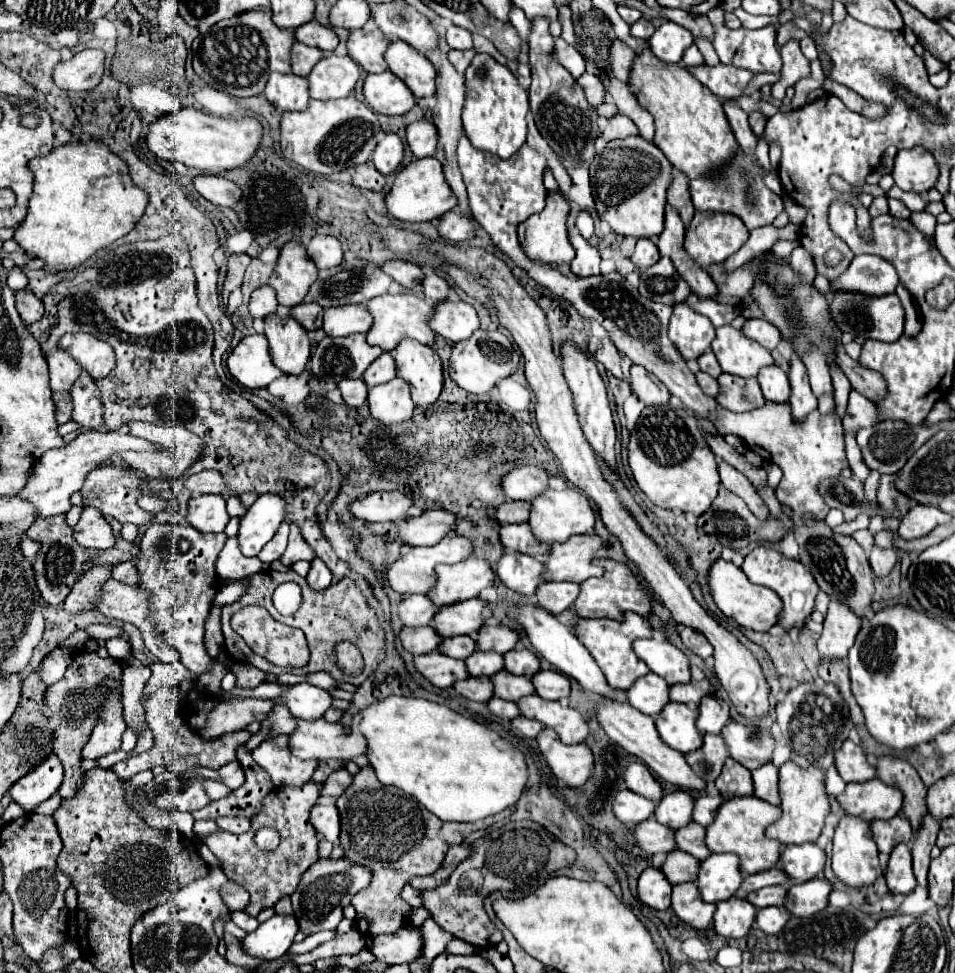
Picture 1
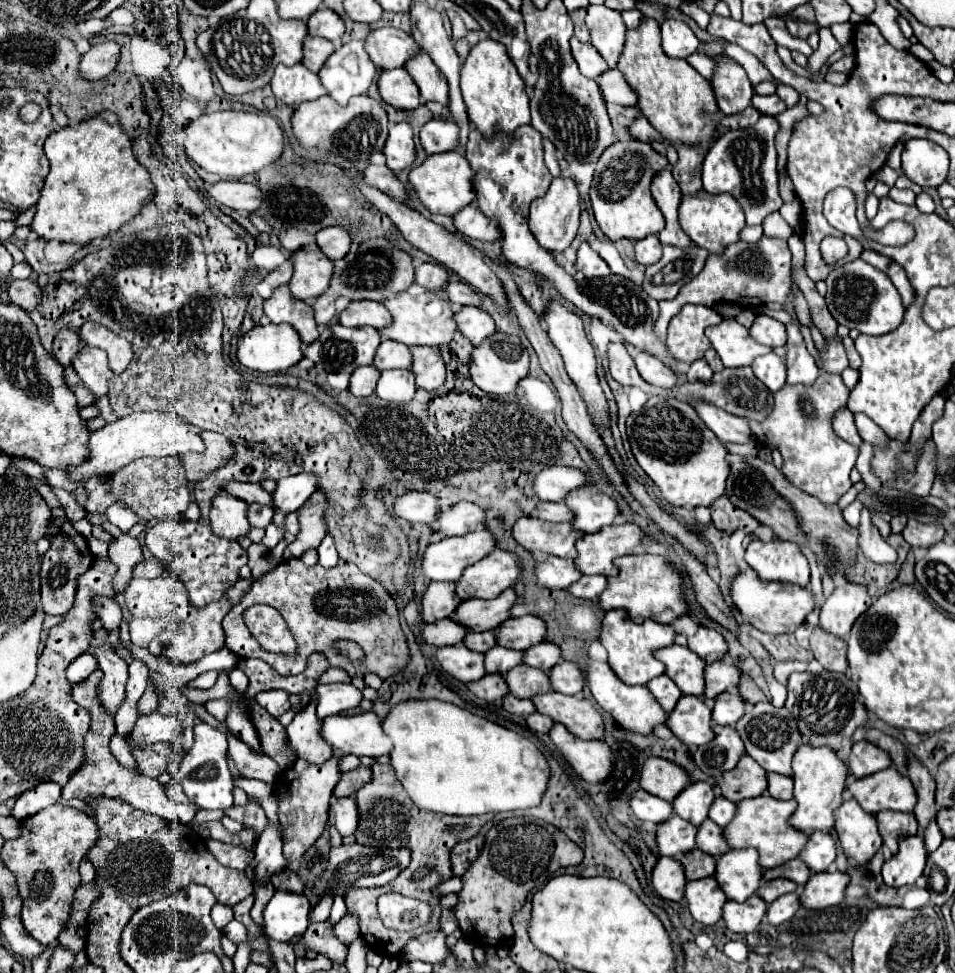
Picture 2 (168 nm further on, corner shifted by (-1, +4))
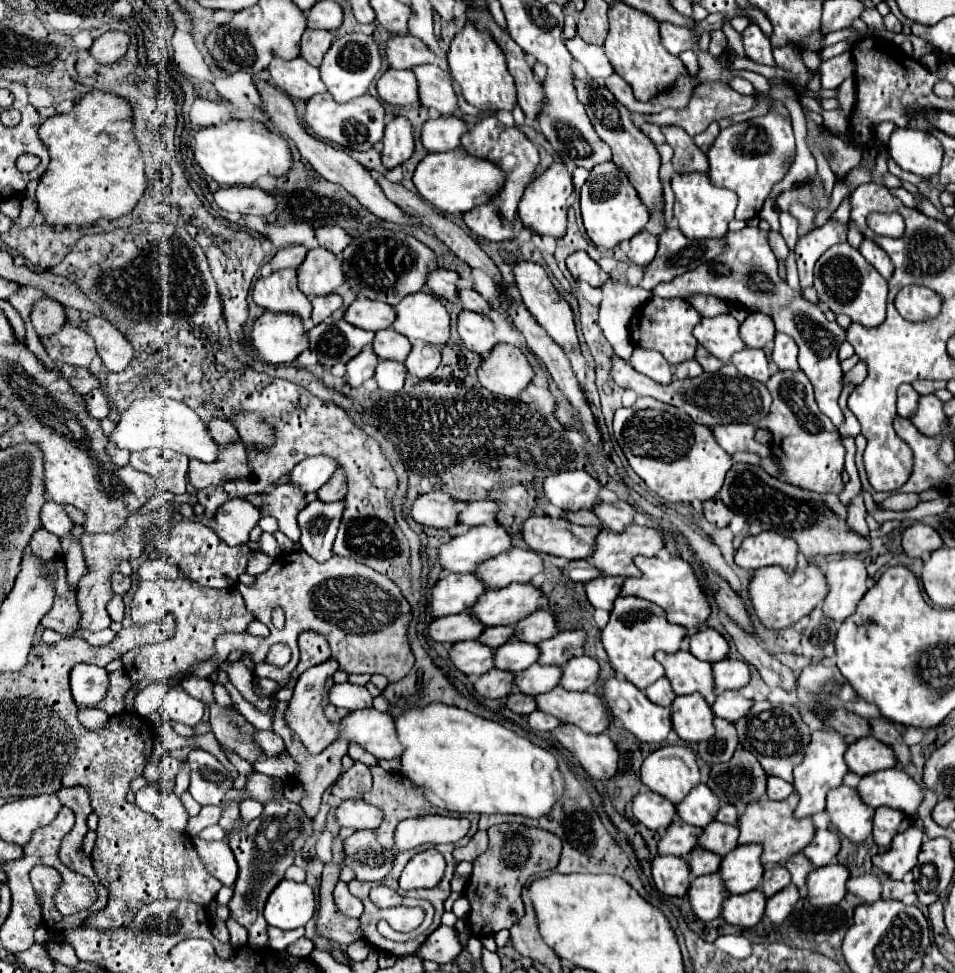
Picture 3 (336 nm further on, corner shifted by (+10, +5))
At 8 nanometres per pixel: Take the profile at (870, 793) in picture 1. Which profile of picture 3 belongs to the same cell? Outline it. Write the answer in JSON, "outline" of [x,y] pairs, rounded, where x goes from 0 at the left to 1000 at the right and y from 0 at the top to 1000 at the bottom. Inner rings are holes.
{"outline":[[[942,789],[921,791],[903,798],[896,814],[911,830],[932,828],[949,839],[955,839],[965,824],[963,808]]]}

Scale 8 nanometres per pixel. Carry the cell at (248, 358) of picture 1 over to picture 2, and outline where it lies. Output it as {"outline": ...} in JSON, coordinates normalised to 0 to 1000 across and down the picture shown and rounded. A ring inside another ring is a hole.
{"outline":[[[277,330],[269,336],[265,336],[263,340],[259,340],[248,357],[248,369],[250,373],[254,373],[261,379],[269,379],[269,381],[277,381],[277,383],[296,383],[303,377],[311,375],[315,371],[317,363],[315,363],[315,346],[309,340],[309,336],[305,336],[303,332],[284,332]]]}

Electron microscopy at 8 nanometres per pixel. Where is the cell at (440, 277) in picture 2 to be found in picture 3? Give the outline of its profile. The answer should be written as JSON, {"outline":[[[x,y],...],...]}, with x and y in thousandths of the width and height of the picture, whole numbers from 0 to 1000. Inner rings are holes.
{"outline":[[[457,275],[457,277],[450,277],[450,280],[448,280],[446,294],[450,296],[452,302],[463,304],[463,306],[467,306],[469,310],[477,310],[477,298],[480,298],[480,296],[477,296],[477,288],[480,288],[480,282],[477,282],[477,280]]]}

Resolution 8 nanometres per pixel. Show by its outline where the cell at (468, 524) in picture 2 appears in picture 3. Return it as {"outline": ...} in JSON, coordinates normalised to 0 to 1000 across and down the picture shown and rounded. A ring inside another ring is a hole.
{"outline":[[[490,516],[488,522],[480,528],[480,539],[486,541],[505,541],[515,539],[521,520],[517,516]]]}

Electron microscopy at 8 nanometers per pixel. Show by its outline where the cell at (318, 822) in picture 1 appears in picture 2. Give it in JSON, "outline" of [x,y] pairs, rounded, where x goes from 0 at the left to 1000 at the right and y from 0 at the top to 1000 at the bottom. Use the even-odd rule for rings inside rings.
{"outline":[[[359,819],[351,827],[347,827],[347,844],[359,860],[370,858],[376,846],[374,823],[370,819]]]}

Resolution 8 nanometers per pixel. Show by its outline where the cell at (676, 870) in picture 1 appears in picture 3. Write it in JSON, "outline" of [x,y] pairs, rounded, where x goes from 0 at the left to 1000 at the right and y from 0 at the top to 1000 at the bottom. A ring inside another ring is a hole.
{"outline":[[[727,872],[723,876],[723,882],[720,882],[720,890],[723,890],[723,896],[725,900],[737,900],[737,898],[746,898],[746,896],[752,896],[752,878],[748,876],[741,876],[741,874],[735,874],[735,872]]]}

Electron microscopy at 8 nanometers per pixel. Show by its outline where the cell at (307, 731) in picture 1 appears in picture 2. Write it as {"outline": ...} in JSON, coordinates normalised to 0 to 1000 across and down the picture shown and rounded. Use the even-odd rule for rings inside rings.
{"outline":[[[391,731],[342,737],[338,741],[338,760],[361,776],[397,778],[409,774],[409,760],[399,747],[399,737]]]}

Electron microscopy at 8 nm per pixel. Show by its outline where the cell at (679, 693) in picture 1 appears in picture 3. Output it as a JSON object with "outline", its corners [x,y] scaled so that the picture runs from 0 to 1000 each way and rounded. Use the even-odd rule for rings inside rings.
{"outline":[[[758,676],[750,682],[746,682],[746,693],[748,693],[748,709],[758,711],[758,709],[773,709],[783,703],[785,699],[785,689],[779,680]]]}

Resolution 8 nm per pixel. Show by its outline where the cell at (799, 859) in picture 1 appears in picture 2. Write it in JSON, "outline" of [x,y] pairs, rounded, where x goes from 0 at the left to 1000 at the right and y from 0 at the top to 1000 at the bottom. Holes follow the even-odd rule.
{"outline":[[[853,854],[853,856],[849,856],[847,866],[839,875],[837,883],[841,883],[845,887],[845,891],[849,891],[851,897],[868,895],[874,885],[874,879],[876,879],[874,868],[876,866],[868,854]]]}

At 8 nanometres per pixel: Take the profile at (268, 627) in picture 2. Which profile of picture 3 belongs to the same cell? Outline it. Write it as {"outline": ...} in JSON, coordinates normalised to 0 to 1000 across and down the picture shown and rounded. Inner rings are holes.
{"outline":[[[195,594],[184,596],[161,596],[147,598],[145,606],[138,613],[136,629],[140,639],[157,639],[165,637],[172,631],[180,629],[184,635],[184,654],[172,658],[170,662],[153,662],[142,664],[128,674],[130,689],[138,699],[138,707],[131,715],[131,729],[141,732],[140,718],[143,713],[142,705],[149,699],[155,701],[174,701],[186,691],[195,689],[199,682],[218,678],[224,672],[224,658],[232,650],[255,650],[266,635],[264,629],[258,627],[255,617],[247,604],[212,604]]]}

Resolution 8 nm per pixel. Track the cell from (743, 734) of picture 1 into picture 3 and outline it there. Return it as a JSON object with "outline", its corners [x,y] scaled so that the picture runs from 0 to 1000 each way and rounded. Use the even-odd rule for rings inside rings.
{"outline":[[[804,719],[794,721],[787,726],[787,730],[769,742],[775,758],[775,767],[792,775],[794,783],[806,798],[815,798],[823,804],[829,804],[829,789],[840,783],[842,769],[848,758],[848,748],[838,738],[836,730],[829,724],[806,724]]]}

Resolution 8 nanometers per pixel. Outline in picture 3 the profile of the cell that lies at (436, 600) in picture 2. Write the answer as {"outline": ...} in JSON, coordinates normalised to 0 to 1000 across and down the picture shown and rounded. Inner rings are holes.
{"outline":[[[469,590],[452,602],[450,629],[454,635],[488,629],[507,608],[507,600],[496,590]]]}

